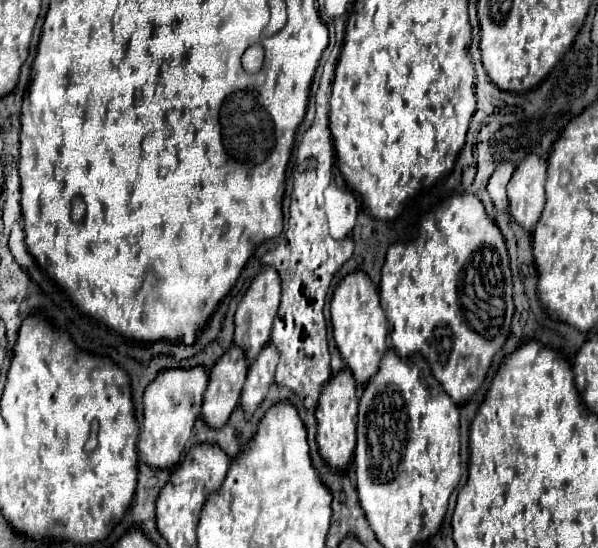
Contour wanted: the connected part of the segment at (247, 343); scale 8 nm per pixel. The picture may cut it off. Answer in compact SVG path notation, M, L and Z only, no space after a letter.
M266 266L250 284L250 288L246 290L242 302L238 304L236 316L234 316L234 324L236 324L236 332L234 332L234 344L238 348L244 350L248 364L252 364L258 356L258 352L268 344L270 340L270 332L272 332L272 322L274 316L278 312L278 304L280 304L280 276L274 268Z

